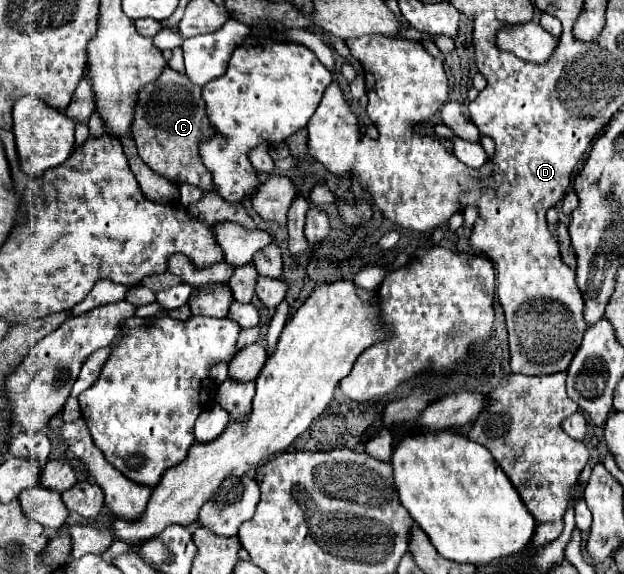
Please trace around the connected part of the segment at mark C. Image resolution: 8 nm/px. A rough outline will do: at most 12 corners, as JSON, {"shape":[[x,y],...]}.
{"shape":[[166,65],[140,89],[140,159],[214,189],[198,145],[214,137],[200,87]]}

